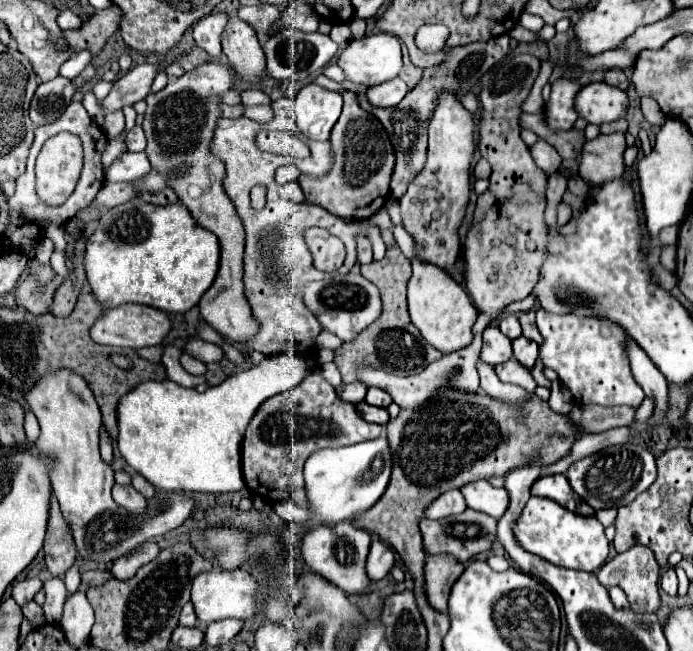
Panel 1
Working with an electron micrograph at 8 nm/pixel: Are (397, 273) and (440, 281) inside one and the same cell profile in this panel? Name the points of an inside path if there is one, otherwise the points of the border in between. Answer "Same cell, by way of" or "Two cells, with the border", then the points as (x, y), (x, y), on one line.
Two cells, with the border (395, 243), (398, 243), (400, 250), (412, 263), (413, 272), (407, 285), (407, 307), (410, 320), (420, 331), (424, 340), (443, 355)

